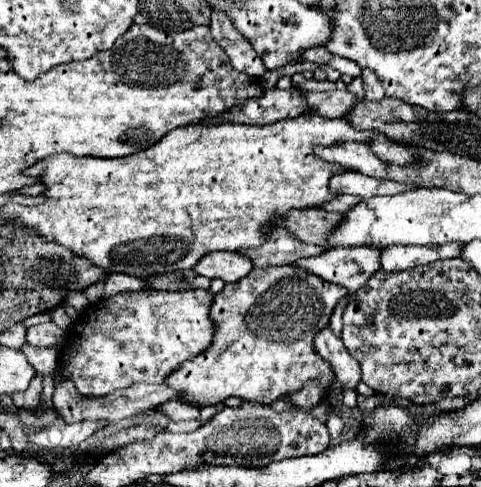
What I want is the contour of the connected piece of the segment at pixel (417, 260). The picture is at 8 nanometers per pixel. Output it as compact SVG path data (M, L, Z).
M443 243L443 247L385 247L381 251L381 269L387 273L411 269L437 259L459 257L459 251L463 251L463 243Z

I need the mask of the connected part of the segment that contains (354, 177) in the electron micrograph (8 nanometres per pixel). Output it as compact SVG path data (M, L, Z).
M345 171L331 179L333 193L349 193L349 195L359 195L363 199L371 199L371 197L379 195L377 189L379 189L377 179L367 177L363 173L355 173L355 171Z

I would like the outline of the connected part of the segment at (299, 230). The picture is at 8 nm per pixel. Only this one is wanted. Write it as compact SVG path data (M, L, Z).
M303 209L303 211L289 211L287 221L281 225L287 227L303 243L323 247L323 239L327 239L327 231L339 223L339 213L331 213L325 209Z

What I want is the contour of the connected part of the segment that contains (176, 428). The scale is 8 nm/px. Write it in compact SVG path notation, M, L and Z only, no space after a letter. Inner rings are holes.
M195 419L195 421L181 421L181 423L169 423L167 431L171 431L171 433L189 433L189 431L195 431L199 425L201 425L199 419Z

